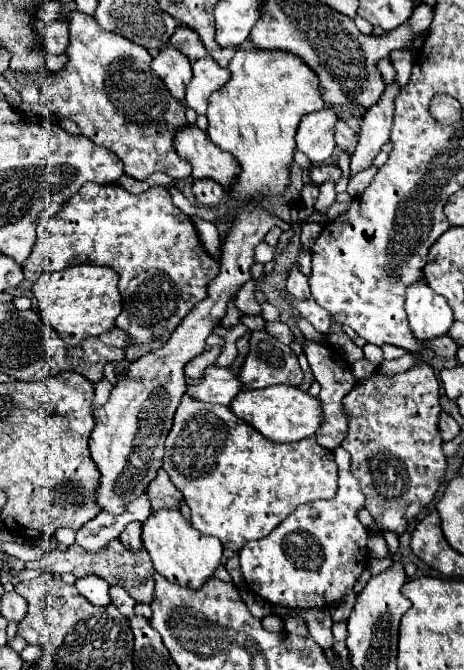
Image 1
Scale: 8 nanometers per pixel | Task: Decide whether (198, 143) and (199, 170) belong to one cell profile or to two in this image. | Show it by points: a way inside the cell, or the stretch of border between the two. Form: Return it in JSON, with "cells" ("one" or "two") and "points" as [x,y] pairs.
{"cells":"one","points":[[202,161]]}

